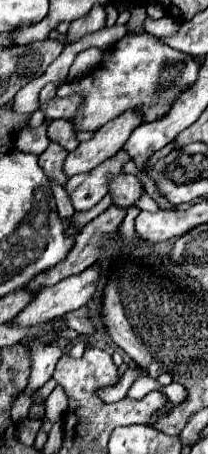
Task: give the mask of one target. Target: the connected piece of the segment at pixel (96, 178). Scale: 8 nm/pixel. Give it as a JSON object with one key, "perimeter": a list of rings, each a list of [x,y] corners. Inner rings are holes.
{"perimeter":[[[118,151],[112,159],[104,161],[90,173],[70,177],[64,189],[72,201],[72,207],[76,211],[92,209],[108,193],[108,175],[118,175],[126,161],[130,161],[128,155],[124,151]]]}

